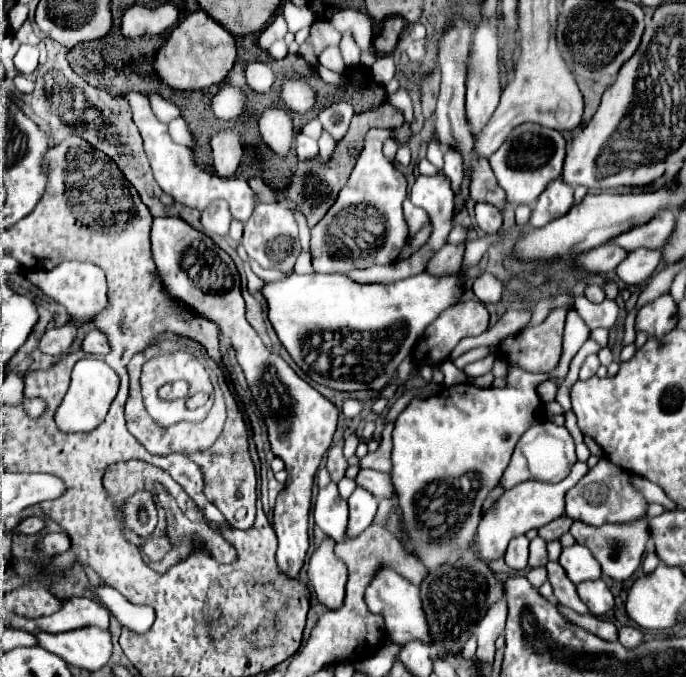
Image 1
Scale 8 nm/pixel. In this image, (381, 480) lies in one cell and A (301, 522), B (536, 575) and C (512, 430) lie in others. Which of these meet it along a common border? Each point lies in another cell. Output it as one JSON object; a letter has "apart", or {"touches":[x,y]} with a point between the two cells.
{"A":"apart","B":"apart","C":{"touches":[392,483]}}

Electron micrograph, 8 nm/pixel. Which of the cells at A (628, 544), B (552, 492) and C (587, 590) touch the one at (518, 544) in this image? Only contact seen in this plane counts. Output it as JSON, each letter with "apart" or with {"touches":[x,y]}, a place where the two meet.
{"A":"apart","B":{"touches":[510,541]},"C":"apart"}

